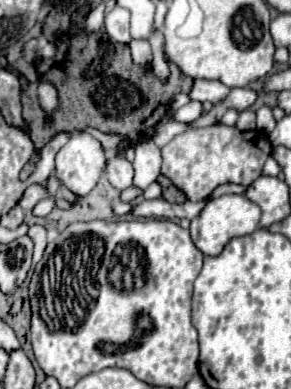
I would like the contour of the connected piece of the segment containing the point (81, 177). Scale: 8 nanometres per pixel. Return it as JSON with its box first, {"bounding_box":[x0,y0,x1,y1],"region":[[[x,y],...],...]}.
{"bounding_box":[56,132,108,196],"region":[[[76,132],[56,156],[56,176],[78,196],[86,196],[106,172],[108,154],[88,132]]]}

